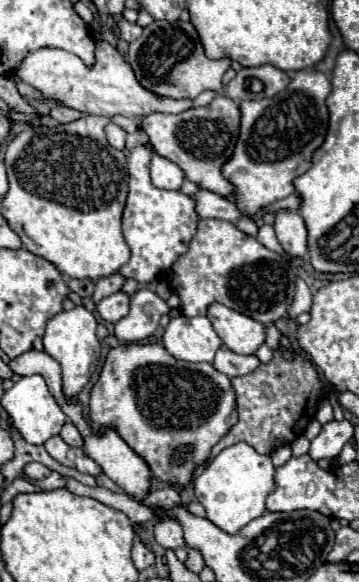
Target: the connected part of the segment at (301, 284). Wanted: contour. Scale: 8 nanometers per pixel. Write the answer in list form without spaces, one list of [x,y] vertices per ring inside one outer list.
[[[297,275],[297,281],[295,281],[295,297],[293,297],[293,303],[291,303],[291,317],[295,319],[299,313],[309,311],[309,309],[311,309],[311,291],[305,285],[305,281]]]

